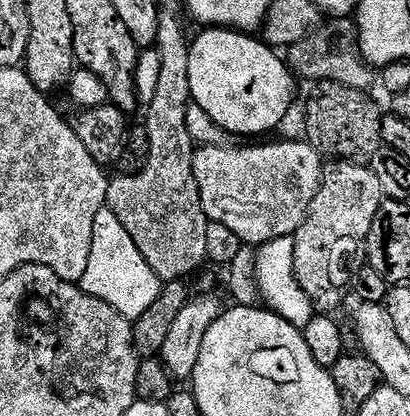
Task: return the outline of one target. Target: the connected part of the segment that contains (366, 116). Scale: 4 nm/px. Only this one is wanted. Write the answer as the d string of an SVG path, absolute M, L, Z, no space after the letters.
M323 81L315 89L318 90L316 90L315 93L311 95L310 102L308 102L306 105L306 133L304 133L305 140L309 141L312 148L318 150L318 152L322 154L323 158L337 159L343 163L351 163L350 161L354 161L353 163L369 162L371 155L375 153L377 149L383 148L384 145L381 135L381 125L384 116L383 110L378 110L378 105L373 101L372 98L370 98L372 96L369 92L353 90L352 87L342 86L338 82Z

